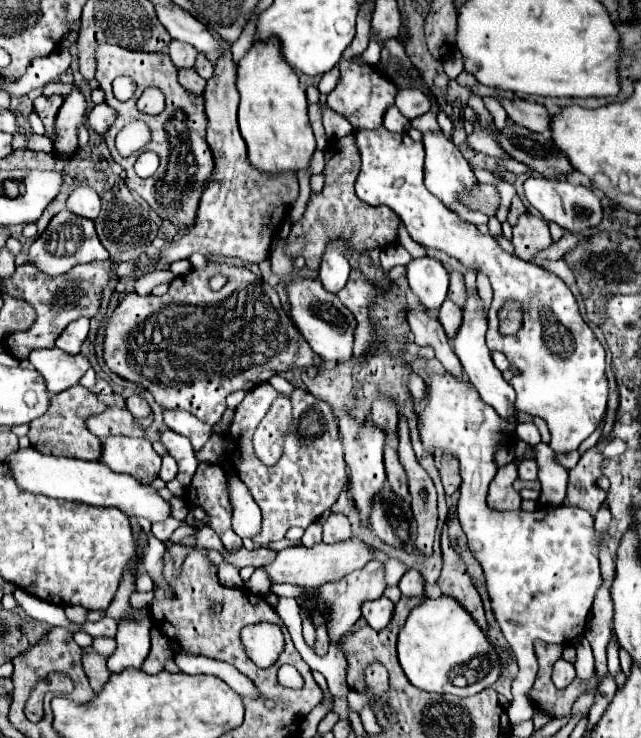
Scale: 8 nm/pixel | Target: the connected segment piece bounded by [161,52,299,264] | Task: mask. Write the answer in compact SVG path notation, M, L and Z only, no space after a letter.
M223 52L215 62L215 74L207 82L203 96L209 118L207 142L213 150L215 174L201 196L195 224L187 232L179 232L167 244L161 262L171 264L175 260L189 258L193 252L199 252L203 256L229 256L259 264L269 258L273 232L283 223L289 202L297 200L299 196L297 176L293 172L285 172L285 176L265 176L265 172L251 168L247 160L245 140L237 126L239 94L235 88L235 62L231 58L231 52Z

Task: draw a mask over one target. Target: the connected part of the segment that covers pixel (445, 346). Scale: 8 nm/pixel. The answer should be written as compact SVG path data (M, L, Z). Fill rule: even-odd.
M421 308L417 310L409 310L409 324L411 324L411 332L415 336L415 344L419 346L431 346L435 350L437 360L443 364L443 368L455 376L457 380L461 380L463 376L463 368L461 362L457 360L453 348L449 346L449 340L445 336L443 326L439 324L439 320L429 318L429 314Z

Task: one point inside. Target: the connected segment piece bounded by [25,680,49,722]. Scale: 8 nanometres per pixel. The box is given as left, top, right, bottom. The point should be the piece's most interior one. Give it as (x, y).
(34, 710)

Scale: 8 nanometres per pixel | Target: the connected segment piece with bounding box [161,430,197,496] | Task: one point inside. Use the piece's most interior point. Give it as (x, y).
(178, 446)

